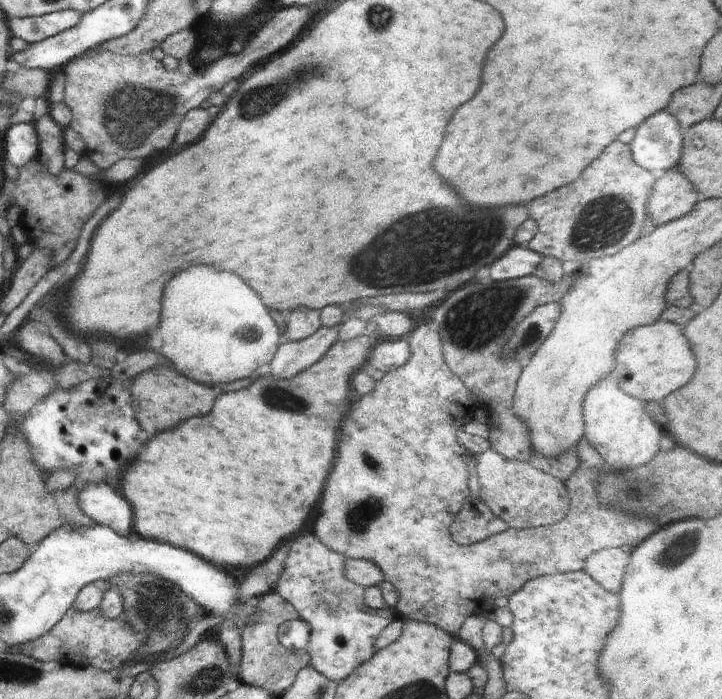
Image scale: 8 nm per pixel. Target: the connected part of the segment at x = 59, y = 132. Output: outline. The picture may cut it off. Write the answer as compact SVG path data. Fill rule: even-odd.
M48 112L35 122L40 139L40 158L46 164L49 173L60 174L64 166L63 129Z

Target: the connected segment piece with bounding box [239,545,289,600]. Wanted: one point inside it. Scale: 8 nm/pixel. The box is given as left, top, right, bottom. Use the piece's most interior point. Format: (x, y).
(265, 578)

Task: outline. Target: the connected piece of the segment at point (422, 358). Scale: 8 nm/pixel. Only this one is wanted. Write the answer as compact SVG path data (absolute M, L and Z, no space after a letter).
M424 322L409 334L408 343L410 356L408 362L402 364L394 370L384 373L381 380L376 381L374 390L368 394L352 398L349 406L348 414L344 416L342 424L340 424L340 444L338 444L338 456L336 456L336 464L328 476L326 488L324 488L324 498L322 498L322 506L320 506L320 516L316 520L316 528L314 534L318 540L322 540L326 544L328 550L333 550L343 557L351 559L364 559L365 561L373 562L381 570L383 580L390 583L399 592L399 600L396 602L400 617L413 619L414 621L424 621L432 623L447 633L458 634L460 626L467 617L474 614L476 616L486 616L495 609L494 600L499 596L508 598L513 592L516 592L523 584L526 584L531 578L536 578L542 575L553 575L560 573L567 573L570 571L582 571L585 567L585 562L592 553L601 551L602 549L624 548L624 546L632 546L636 548L640 543L643 543L654 531L653 525L646 519L637 518L627 513L619 513L618 511L609 511L601 506L597 499L596 484L598 482L598 475L605 468L605 460L600 453L597 453L588 442L585 436L582 436L578 442L577 455L579 456L579 469L565 480L565 487L571 490L572 506L569 508L568 514L557 523L545 526L534 527L529 529L506 529L504 532L498 532L494 536L489 536L486 540L474 542L474 544L456 544L450 538L450 524L458 512L458 508L462 508L465 500L470 497L470 489L468 489L468 464L472 462L473 456L468 449L461 446L456 441L454 430L461 428L462 424L469 422L472 418L466 418L468 412L472 412L475 407L468 398L469 390L464 386L464 383L447 367L442 356L440 334L438 334L438 324Z

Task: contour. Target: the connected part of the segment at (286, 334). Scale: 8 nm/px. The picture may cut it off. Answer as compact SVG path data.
M294 308L284 312L285 322L281 325L283 341L299 341L312 336L323 326L319 314L311 308Z

